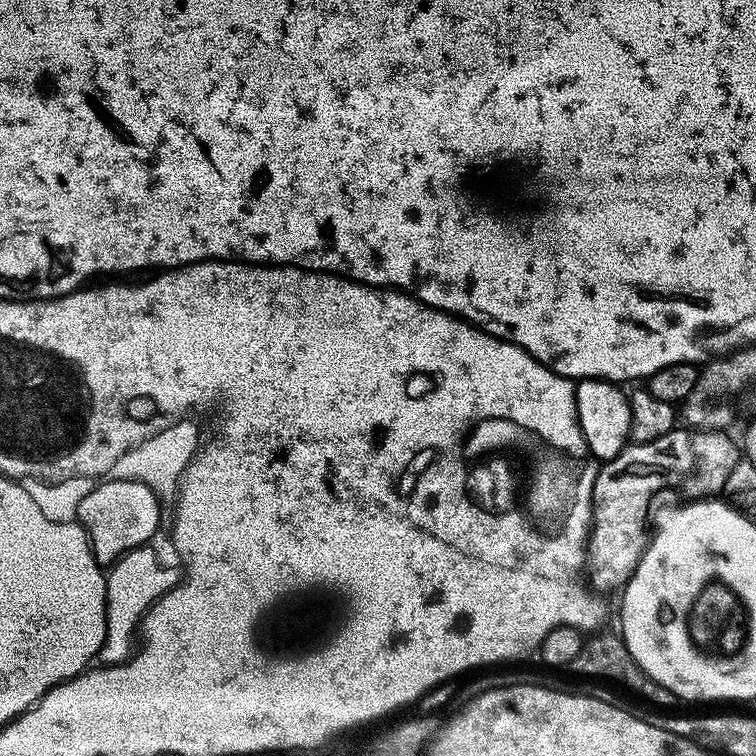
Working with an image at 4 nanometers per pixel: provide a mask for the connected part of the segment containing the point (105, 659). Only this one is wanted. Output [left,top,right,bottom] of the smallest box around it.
[99,546,178,665]

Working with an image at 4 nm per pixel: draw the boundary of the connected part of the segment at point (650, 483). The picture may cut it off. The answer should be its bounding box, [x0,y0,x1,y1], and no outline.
[586,430,738,588]

